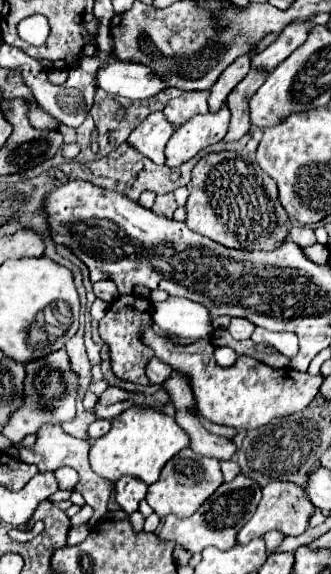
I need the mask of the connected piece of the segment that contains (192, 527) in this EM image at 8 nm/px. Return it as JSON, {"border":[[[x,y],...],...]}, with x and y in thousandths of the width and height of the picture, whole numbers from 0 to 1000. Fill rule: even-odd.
{"border":[[[719,826],[701,840],[677,840],[665,854],[653,854],[653,861],[640,861],[640,868],[628,868],[628,875],[616,875],[616,882],[604,882],[604,889],[580,902],[538,906],[508,899],[489,923],[477,927],[477,937],[489,944],[526,944],[574,965],[610,962],[628,951],[653,951],[659,958],[695,958],[713,948],[713,930],[725,927],[725,920],[773,892],[785,868],[792,857],[761,840],[761,833],[749,833],[743,826]]]}

